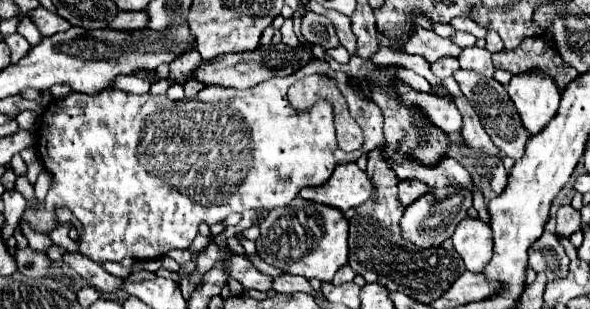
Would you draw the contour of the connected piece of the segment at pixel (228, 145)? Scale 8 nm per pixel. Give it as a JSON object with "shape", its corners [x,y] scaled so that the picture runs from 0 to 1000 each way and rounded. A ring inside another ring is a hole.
{"shape":[[[546,194],[515,214],[502,239],[461,252],[420,291],[346,278],[346,291],[339,291],[325,324],[305,330],[258,304],[227,311],[207,291],[176,291],[166,311],[122,298],[112,317],[88,324],[78,362],[68,388],[64,485],[71,498],[75,544],[88,563],[88,608],[64,680],[44,673],[37,712],[78,757],[95,738],[92,673],[115,667],[139,725],[132,816],[166,854],[183,841],[203,848],[214,828],[227,841],[275,835],[285,809],[319,803],[342,718],[359,731],[393,686],[488,667],[512,608],[546,602],[573,531],[603,524],[614,498],[624,498],[634,472],[647,472],[651,460],[651,382],[644,350],[603,304],[590,239],[566,233],[559,207]],[[519,239],[553,239],[576,272],[576,291],[597,343],[597,362],[603,369],[600,382],[620,440],[610,485],[590,495],[573,479],[559,330],[536,330],[519,362],[505,362],[492,343],[485,291]]]}

